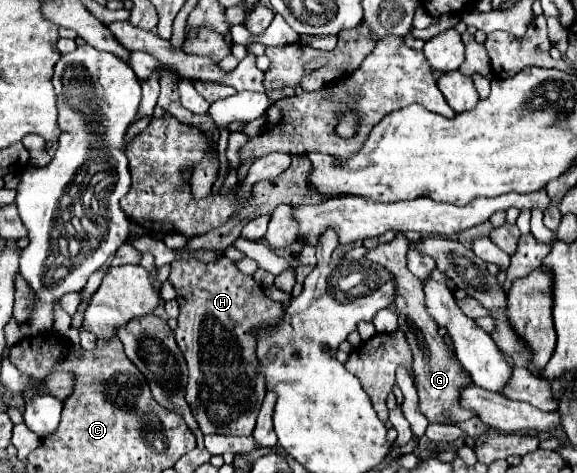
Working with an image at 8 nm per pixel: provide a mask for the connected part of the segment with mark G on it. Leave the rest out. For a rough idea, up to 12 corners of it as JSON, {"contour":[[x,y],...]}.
{"contour":[[400,232],[366,260],[398,278],[392,306],[410,342],[418,408],[432,424],[468,420],[472,380],[424,308]]}

